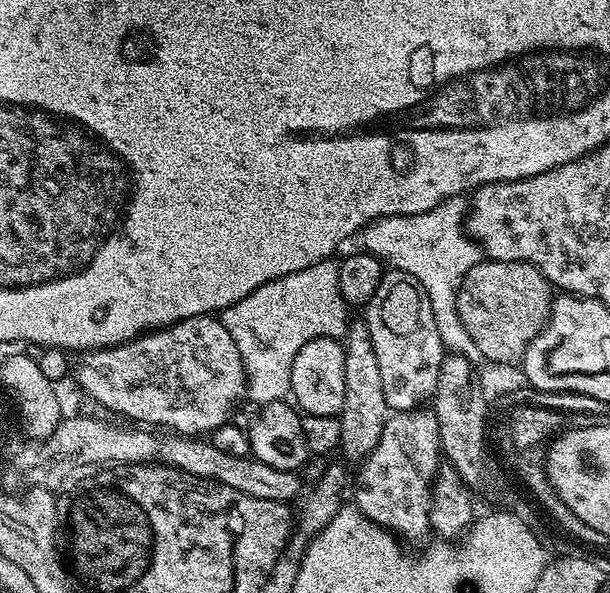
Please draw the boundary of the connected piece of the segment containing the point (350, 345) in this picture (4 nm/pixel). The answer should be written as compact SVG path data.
M349 319L342 343L346 358L346 394L339 414L342 438L338 452L339 455L345 456L345 461L362 462L378 444L378 438L382 436L382 426L388 420L390 409L386 396L382 394L382 373L378 371L378 354L374 354L374 342L370 342L367 319Z

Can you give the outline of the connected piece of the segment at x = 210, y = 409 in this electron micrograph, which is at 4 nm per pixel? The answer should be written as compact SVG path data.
M215 315L195 316L194 318L186 318L179 320L176 324L171 324L168 328L158 328L150 332L145 332L143 336L136 336L133 340L127 340L124 344L115 344L109 348L94 348L84 350L79 353L80 356L75 357L74 363L70 368L71 379L76 379L76 384L93 400L96 404L101 404L104 408L109 408L112 412L117 412L120 416L126 416L127 421L139 422L144 426L156 426L152 424L161 424L161 429L171 430L173 433L181 436L191 436L193 438L203 437L205 434L211 434L214 429L223 424L229 423L232 411L236 408L236 403L246 396L246 381L244 379L244 367L242 360L238 354L238 346L234 346L234 338L230 338L230 330L226 330L226 326Z

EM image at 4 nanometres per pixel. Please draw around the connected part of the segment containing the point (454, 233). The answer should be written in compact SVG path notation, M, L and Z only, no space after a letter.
M451 196L437 207L424 211L421 215L391 217L387 220L373 221L360 234L363 251L376 256L389 269L410 274L418 278L426 298L430 298L430 310L434 310L434 326L442 338L445 349L451 355L461 356L476 362L481 359L474 338L466 334L466 326L458 318L456 299L462 286L462 278L482 259L482 249L465 228L469 199L463 196Z

